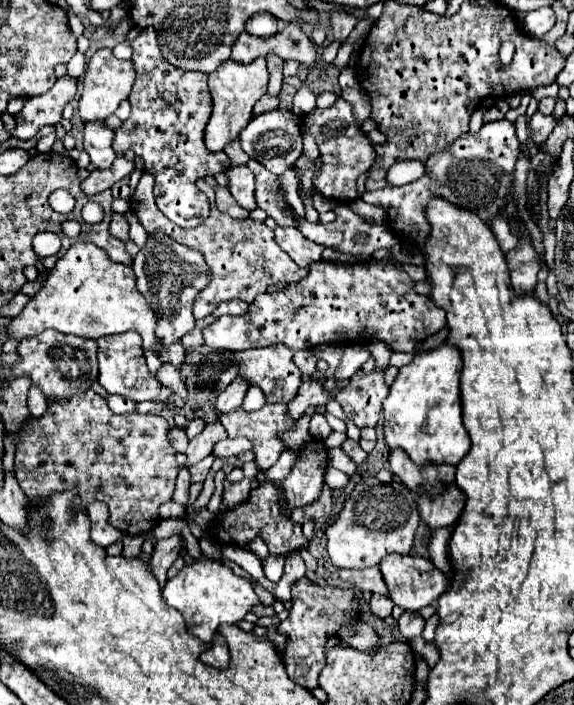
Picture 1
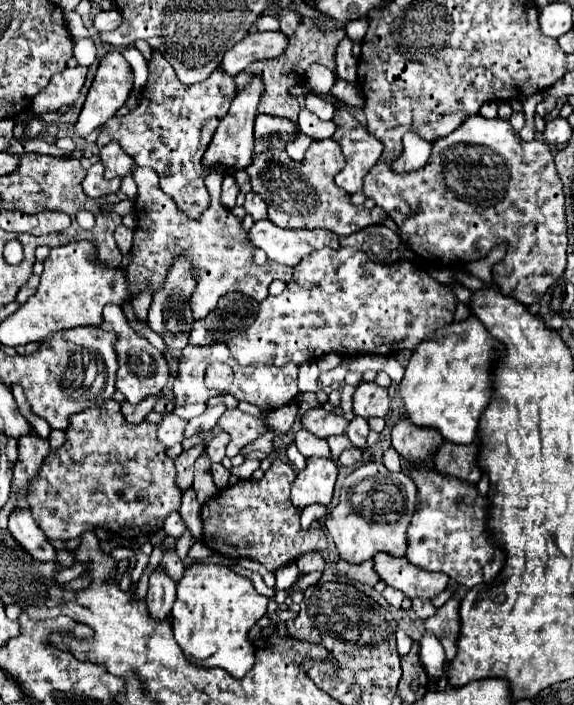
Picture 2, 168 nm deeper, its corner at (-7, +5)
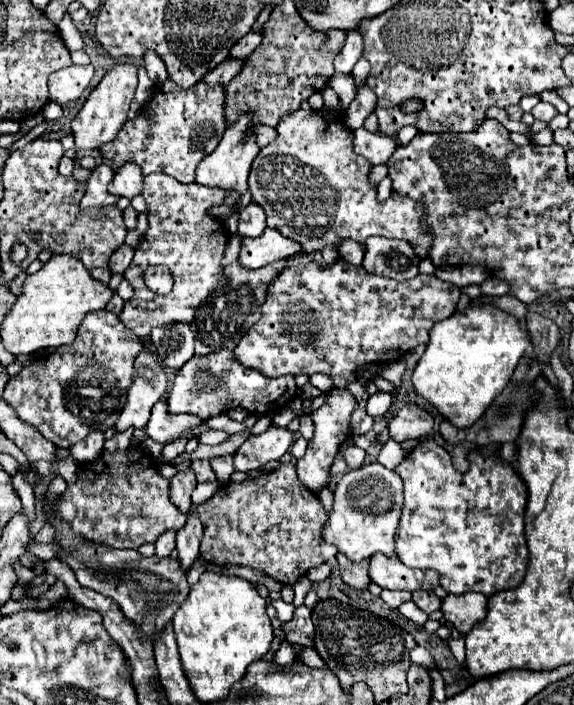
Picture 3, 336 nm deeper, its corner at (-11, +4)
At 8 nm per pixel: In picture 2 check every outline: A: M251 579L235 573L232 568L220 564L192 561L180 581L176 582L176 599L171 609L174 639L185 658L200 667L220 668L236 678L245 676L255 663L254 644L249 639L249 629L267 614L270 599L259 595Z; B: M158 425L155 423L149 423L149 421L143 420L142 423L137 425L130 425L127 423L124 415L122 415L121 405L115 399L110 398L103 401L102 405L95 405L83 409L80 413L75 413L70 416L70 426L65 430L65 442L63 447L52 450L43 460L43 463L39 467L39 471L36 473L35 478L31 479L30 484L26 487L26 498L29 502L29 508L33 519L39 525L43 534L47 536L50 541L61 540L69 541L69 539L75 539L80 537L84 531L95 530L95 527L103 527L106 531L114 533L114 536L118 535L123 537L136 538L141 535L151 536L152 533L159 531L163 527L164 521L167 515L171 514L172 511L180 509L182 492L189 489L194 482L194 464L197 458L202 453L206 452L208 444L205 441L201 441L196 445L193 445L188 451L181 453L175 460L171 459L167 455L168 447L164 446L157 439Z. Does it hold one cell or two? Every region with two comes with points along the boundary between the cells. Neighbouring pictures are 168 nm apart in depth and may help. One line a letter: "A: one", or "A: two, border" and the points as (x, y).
A: one
B: two, border (174, 460), (175, 485), (181, 492)

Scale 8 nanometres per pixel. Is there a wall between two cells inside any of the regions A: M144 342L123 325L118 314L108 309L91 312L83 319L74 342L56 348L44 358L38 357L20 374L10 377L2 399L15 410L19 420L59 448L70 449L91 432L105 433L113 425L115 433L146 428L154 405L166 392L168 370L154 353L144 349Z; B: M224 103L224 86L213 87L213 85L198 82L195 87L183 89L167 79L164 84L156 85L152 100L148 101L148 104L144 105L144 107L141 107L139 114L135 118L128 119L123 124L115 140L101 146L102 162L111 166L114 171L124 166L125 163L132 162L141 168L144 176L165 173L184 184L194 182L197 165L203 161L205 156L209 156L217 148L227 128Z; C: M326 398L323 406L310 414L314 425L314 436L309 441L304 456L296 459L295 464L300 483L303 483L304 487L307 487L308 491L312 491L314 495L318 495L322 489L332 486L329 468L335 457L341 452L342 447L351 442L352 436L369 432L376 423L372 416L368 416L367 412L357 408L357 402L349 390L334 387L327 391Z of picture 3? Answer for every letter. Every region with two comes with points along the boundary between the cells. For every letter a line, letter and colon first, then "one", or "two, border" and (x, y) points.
A: two, border (144, 350), (133, 362), (133, 381), (127, 388), (125, 400), (114, 421), (115, 424)
B: one
C: two, border (357, 408), (349, 418), (349, 434), (351, 436)

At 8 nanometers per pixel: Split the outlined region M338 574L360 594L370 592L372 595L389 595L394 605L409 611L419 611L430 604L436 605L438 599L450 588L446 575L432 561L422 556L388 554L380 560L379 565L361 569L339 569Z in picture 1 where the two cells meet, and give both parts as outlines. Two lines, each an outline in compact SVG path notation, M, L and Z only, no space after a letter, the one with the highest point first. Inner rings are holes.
M388 554L380 560L379 570L388 589L387 595L394 605L404 610L419 611L430 604L436 605L438 599L450 588L446 575L432 561L422 556Z
M379 565L361 569L339 569L339 577L345 580L355 591L387 595L388 589L382 579Z

